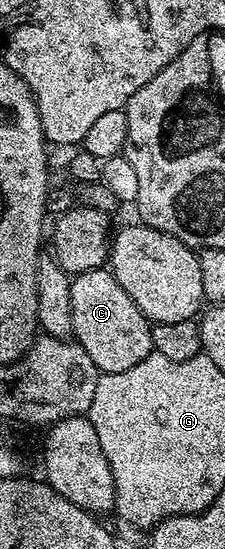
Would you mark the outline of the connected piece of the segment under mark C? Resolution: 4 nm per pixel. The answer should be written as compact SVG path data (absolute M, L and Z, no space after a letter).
M111 270L87 271L72 279L70 289L70 309L74 317L72 335L86 353L90 353L90 361L106 375L122 373L138 365L152 349L152 323L130 301L130 293L118 285Z

